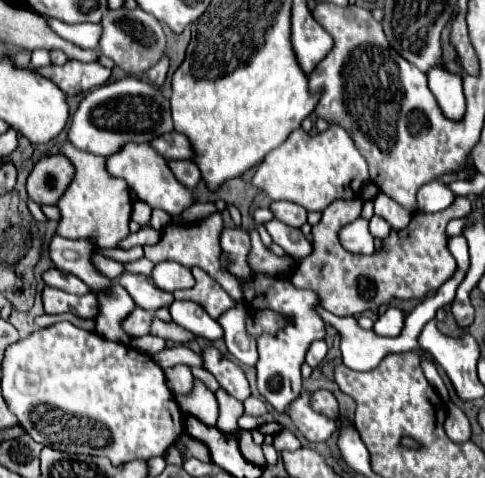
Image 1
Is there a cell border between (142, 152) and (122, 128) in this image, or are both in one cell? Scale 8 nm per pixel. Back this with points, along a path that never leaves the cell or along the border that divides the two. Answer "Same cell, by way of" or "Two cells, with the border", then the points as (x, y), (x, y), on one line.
Two cells, with the border (106, 158), (113, 155), (113, 152), (118, 152), (120, 147), (126, 143), (150, 142)

